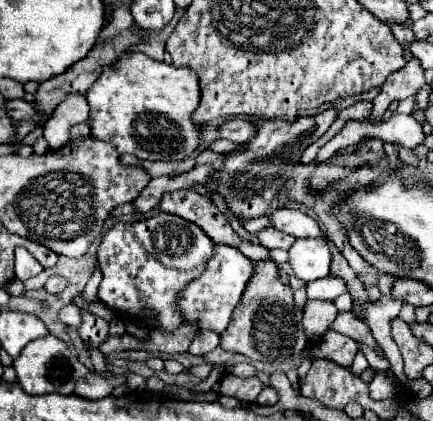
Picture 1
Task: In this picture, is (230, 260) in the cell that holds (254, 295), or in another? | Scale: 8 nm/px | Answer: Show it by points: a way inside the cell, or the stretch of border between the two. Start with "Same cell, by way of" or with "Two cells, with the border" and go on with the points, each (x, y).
Two cells, with the border (220, 335), (229, 325), (233, 310), (237, 307), (245, 291), (245, 286), (247, 286), (251, 276), (254, 274), (254, 268)

